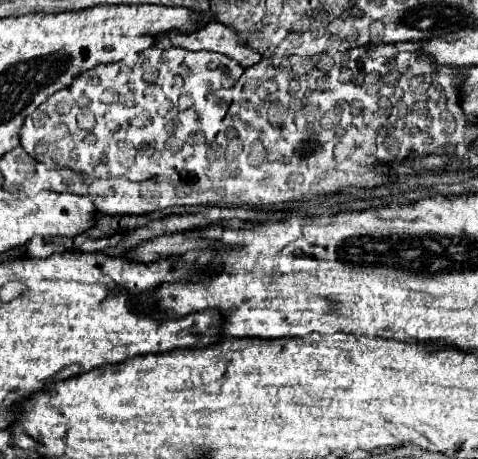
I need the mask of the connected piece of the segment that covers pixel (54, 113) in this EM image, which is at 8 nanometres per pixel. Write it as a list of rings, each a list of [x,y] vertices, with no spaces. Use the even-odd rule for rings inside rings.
[[[149,47],[129,61],[97,65],[95,69],[77,75],[65,89],[53,93],[25,119],[21,145],[37,161],[51,165],[51,169],[75,167],[95,177],[125,175],[131,181],[143,181],[145,177],[163,173],[171,165],[173,155],[183,153],[187,157],[191,145],[209,139],[223,129],[223,119],[231,105],[231,91],[241,73],[243,67],[237,61],[213,51]]]

